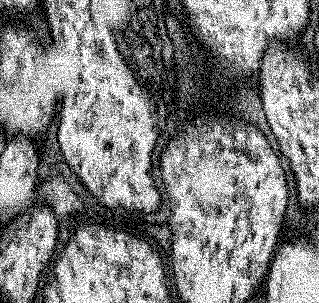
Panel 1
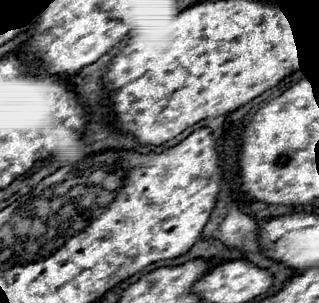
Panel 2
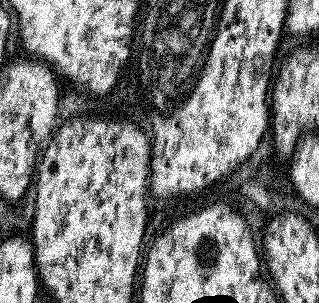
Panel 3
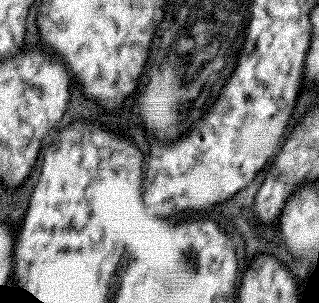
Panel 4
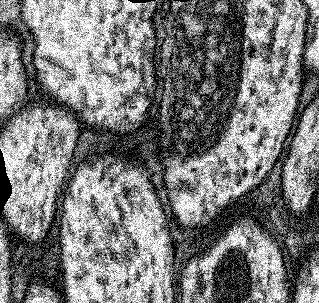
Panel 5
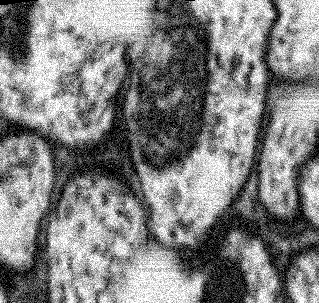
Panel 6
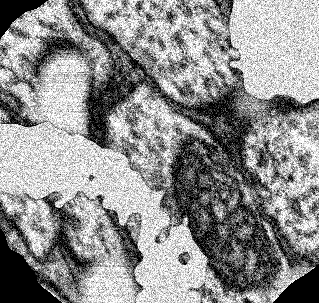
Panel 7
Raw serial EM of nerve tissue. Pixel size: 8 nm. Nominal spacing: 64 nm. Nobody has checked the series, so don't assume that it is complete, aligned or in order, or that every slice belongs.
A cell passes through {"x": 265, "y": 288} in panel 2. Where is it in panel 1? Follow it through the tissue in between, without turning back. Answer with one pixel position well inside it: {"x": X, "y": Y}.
{"x": 16, "y": 175}

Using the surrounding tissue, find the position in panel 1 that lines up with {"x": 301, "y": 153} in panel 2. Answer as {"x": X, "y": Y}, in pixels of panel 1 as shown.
{"x": 108, "y": 286}

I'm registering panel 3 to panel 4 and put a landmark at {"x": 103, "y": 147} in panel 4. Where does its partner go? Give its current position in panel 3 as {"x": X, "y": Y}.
{"x": 99, "y": 142}

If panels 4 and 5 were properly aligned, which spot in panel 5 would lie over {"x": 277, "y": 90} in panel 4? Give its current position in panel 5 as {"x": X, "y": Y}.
{"x": 282, "y": 76}

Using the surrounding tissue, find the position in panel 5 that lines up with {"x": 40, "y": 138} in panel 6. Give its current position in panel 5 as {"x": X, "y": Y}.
{"x": 71, "y": 119}

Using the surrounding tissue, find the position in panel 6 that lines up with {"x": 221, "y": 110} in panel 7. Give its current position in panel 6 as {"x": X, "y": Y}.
{"x": 109, "y": 173}

